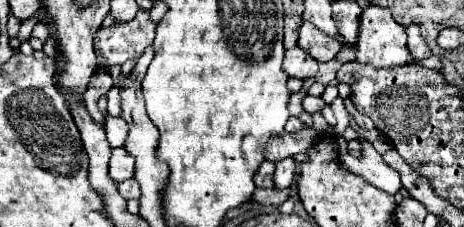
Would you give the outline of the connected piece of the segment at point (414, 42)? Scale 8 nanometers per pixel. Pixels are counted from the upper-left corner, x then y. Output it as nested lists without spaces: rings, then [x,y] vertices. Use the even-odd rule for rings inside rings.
[[[412,24],[412,26],[408,26],[408,28],[406,28],[406,32],[408,32],[408,48],[410,48],[410,52],[412,52],[414,60],[428,58],[432,52],[430,52],[430,48],[428,48],[426,40],[420,36],[418,26],[414,26],[414,24]]]

